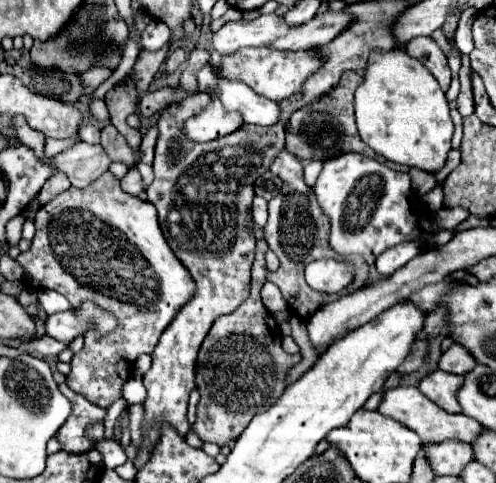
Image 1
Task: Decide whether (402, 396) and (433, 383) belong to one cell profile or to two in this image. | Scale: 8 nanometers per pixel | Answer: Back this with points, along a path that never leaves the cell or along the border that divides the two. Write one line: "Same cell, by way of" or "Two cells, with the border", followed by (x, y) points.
Two cells, with the border (418, 387), (418, 390), (424, 396), (427, 396), (432, 402), (440, 406), (441, 409), (446, 410), (446, 412), (450, 414), (462, 413)

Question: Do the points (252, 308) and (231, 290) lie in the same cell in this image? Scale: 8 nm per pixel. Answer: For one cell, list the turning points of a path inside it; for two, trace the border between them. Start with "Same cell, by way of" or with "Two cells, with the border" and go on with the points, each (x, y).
Two cells, with the border (203, 345), (203, 341), (206, 339), (212, 324), (220, 316), (234, 312), (236, 308), (239, 308), (248, 299), (251, 286), (251, 267), (255, 258)

